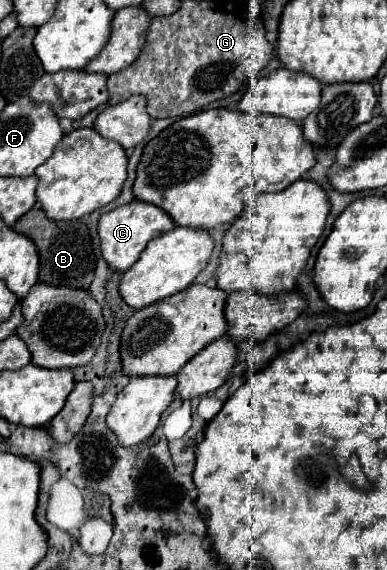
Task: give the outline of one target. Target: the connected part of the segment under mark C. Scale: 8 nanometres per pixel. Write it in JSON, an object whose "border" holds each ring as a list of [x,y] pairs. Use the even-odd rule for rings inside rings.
{"border":[[[132,200],[130,204],[124,204],[124,206],[100,216],[98,236],[102,240],[102,256],[110,264],[110,268],[126,272],[138,260],[140,252],[148,246],[150,240],[172,230],[174,226],[176,224],[172,224],[172,218],[168,216],[168,212],[164,212],[152,204],[144,204],[142,200]]]}

